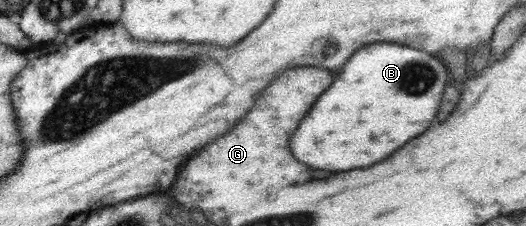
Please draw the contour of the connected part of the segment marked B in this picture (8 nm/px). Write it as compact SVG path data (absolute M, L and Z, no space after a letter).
M370 44L358 48L350 60L344 64L342 72L336 76L334 84L318 98L314 108L308 116L300 122L300 130L294 132L290 140L292 156L318 170L334 170L346 172L352 168L366 168L390 156L408 140L422 134L422 130L430 128L432 118L436 116L440 96L446 84L447 69L438 60L434 60L430 53L420 52L406 46L396 44Z

